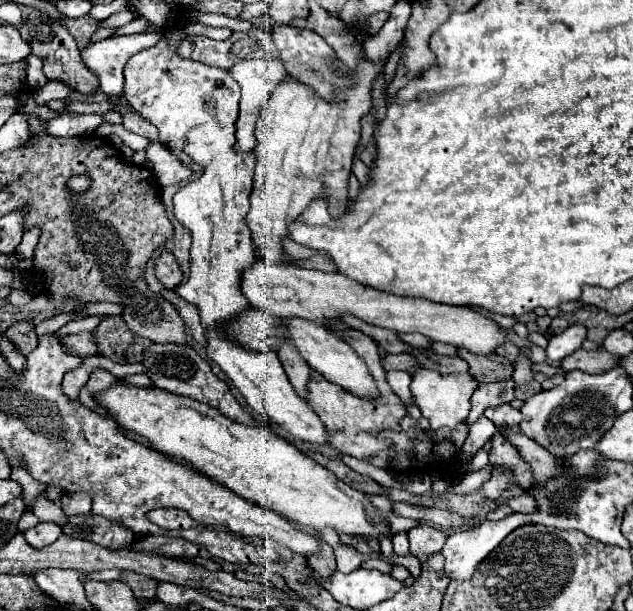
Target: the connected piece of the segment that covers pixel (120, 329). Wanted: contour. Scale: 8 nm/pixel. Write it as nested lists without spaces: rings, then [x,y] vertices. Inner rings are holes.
[[[118,315],[106,317],[96,329],[96,343],[100,343],[100,355],[116,361],[116,363],[138,363],[144,357],[144,351],[148,351],[154,341],[144,339],[128,331],[128,325]]]

